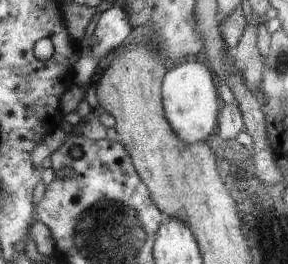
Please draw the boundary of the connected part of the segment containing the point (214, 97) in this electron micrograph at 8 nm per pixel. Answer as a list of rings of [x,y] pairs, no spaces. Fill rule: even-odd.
[[[202,57],[169,65],[162,82],[163,112],[173,132],[189,144],[207,141],[215,131],[222,105],[214,73]]]

